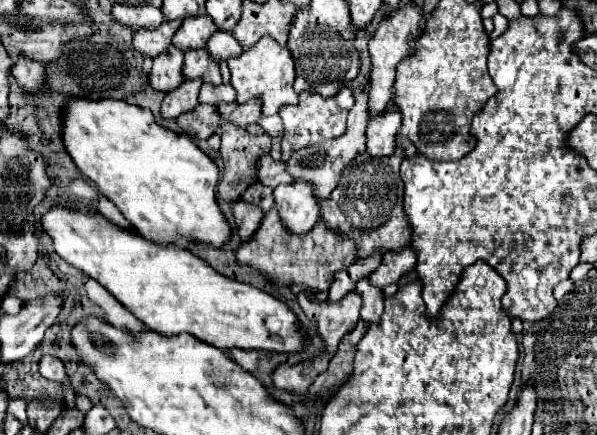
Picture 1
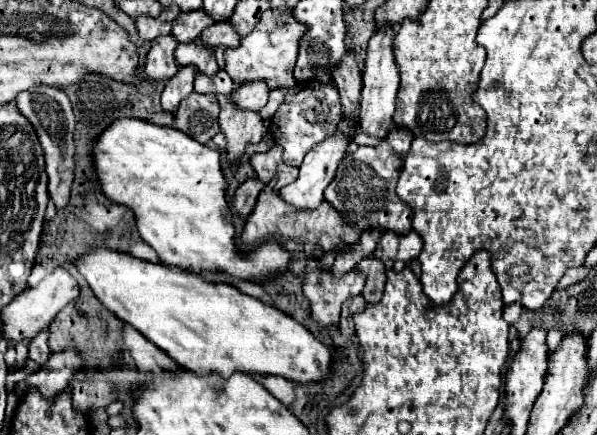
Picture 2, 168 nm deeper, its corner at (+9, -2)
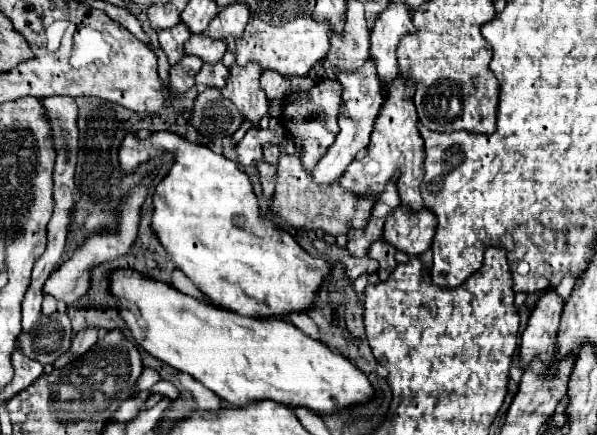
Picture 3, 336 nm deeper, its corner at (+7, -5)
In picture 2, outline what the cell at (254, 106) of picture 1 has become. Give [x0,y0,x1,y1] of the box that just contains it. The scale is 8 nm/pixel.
[231,82,267,112]

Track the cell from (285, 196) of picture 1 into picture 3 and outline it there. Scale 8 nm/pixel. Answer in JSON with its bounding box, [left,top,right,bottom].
[311,59,385,185]

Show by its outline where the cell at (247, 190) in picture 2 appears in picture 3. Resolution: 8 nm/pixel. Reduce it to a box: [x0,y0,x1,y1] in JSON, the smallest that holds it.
[257,161,277,197]

